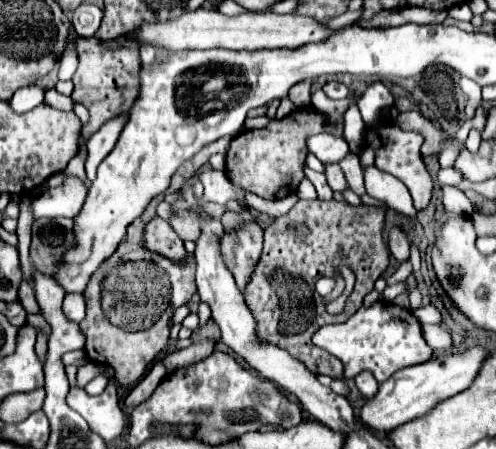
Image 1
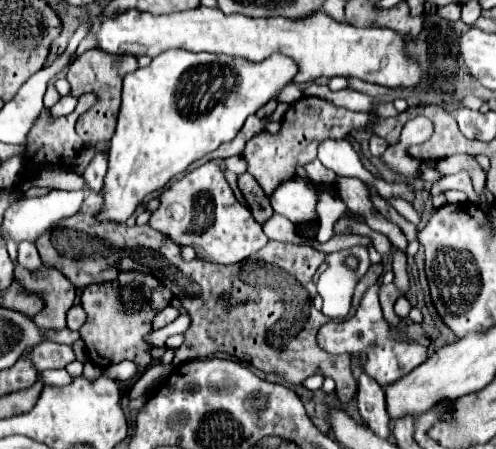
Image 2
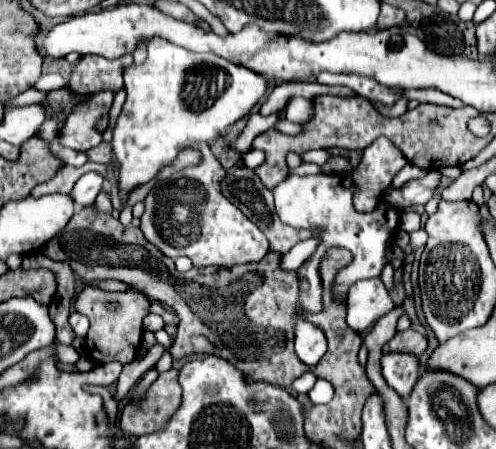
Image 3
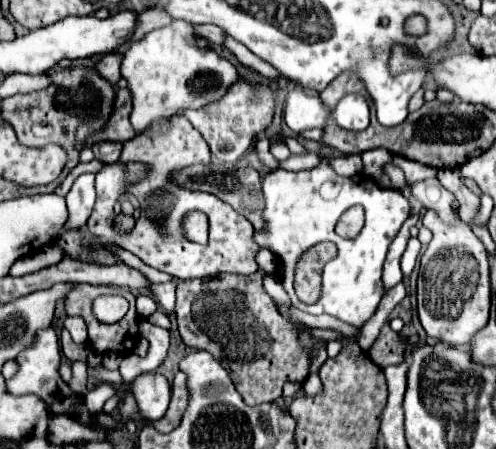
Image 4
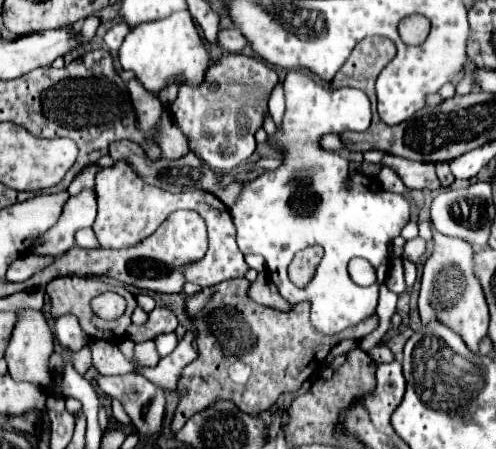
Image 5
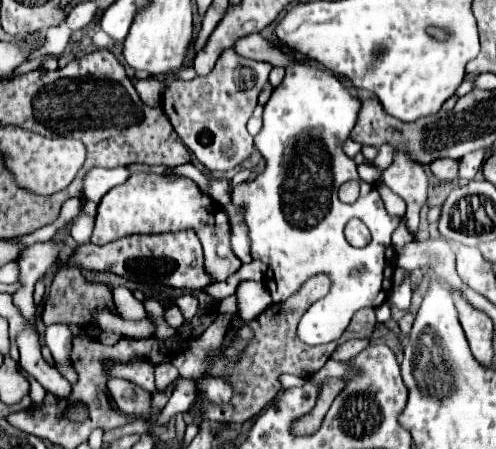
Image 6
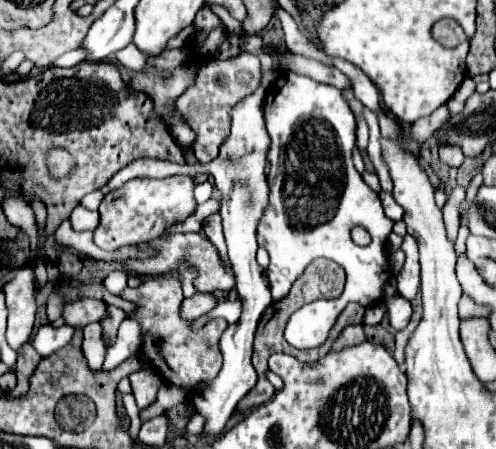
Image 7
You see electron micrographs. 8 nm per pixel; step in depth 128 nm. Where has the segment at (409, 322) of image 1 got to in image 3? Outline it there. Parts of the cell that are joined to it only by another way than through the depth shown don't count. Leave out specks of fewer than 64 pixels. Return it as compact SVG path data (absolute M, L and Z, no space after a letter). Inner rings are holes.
M380 278L356 282L350 288L346 306L348 306L346 322L358 334L364 334L376 322L376 318L384 316L394 308L392 298L388 296ZM384 354L382 374L390 388L406 400L418 380L418 358L412 354Z

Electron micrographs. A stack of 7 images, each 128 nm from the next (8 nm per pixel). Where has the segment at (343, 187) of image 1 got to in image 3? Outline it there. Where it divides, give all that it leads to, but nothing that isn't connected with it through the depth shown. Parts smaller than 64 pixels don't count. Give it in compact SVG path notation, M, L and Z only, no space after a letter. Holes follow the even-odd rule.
M388 138L374 140L352 172L354 182L360 186L360 192L354 196L354 208L358 212L372 210L380 200L380 192L388 190L394 174L406 164L408 160Z

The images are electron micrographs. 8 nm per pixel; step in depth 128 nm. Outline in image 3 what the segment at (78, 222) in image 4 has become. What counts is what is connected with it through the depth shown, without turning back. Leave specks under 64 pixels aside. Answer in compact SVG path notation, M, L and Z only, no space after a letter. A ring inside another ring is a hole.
M88 172L84 174L76 184L74 184L74 190L70 192L74 204L78 208L86 208L86 206L92 206L98 192L102 190L102 176L98 172Z

